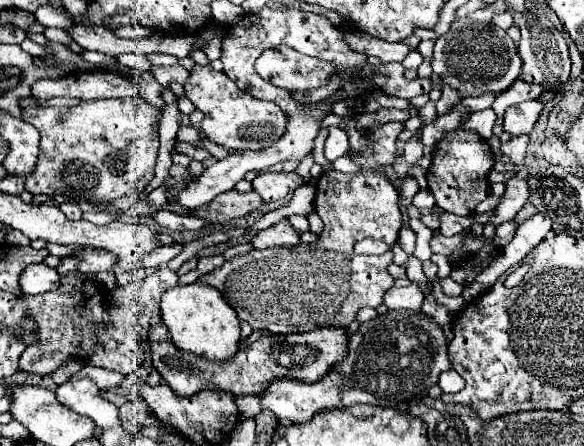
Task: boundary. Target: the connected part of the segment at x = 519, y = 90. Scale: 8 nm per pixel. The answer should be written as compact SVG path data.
M519 79L519 81L515 81L515 85L511 85L511 89L507 89L507 93L501 93L499 97L495 97L491 107L493 107L497 117L503 117L507 107L537 99L541 93L543 93L543 89L539 89L539 85L527 85L525 81Z

